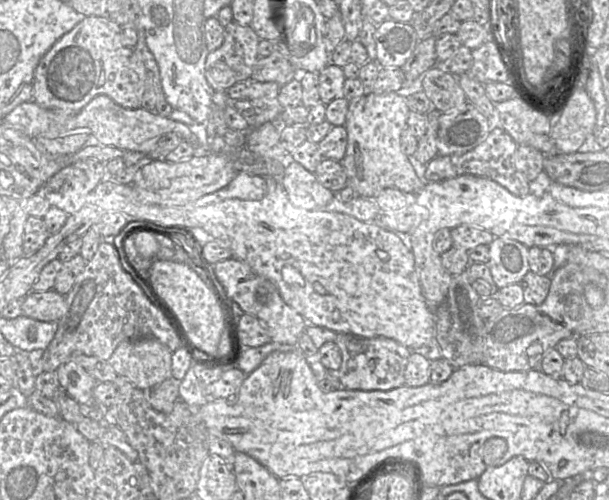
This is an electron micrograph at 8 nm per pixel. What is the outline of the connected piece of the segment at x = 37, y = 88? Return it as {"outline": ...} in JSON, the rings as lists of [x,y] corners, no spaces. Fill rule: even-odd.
{"outline":[[[85,16],[41,58],[34,72],[32,101],[58,114],[76,114],[96,96],[106,95],[121,107],[135,109],[141,105],[145,85],[143,58],[136,58],[136,52],[129,45],[122,27],[105,17]]]}

